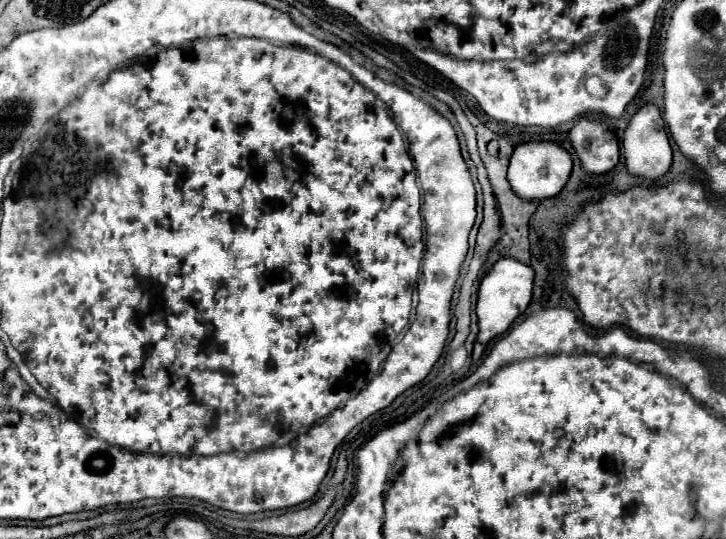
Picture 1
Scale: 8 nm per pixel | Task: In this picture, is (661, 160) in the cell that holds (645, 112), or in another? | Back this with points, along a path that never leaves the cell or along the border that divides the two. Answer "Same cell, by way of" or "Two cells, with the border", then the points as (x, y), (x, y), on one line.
Same cell, by way of (655, 136)

